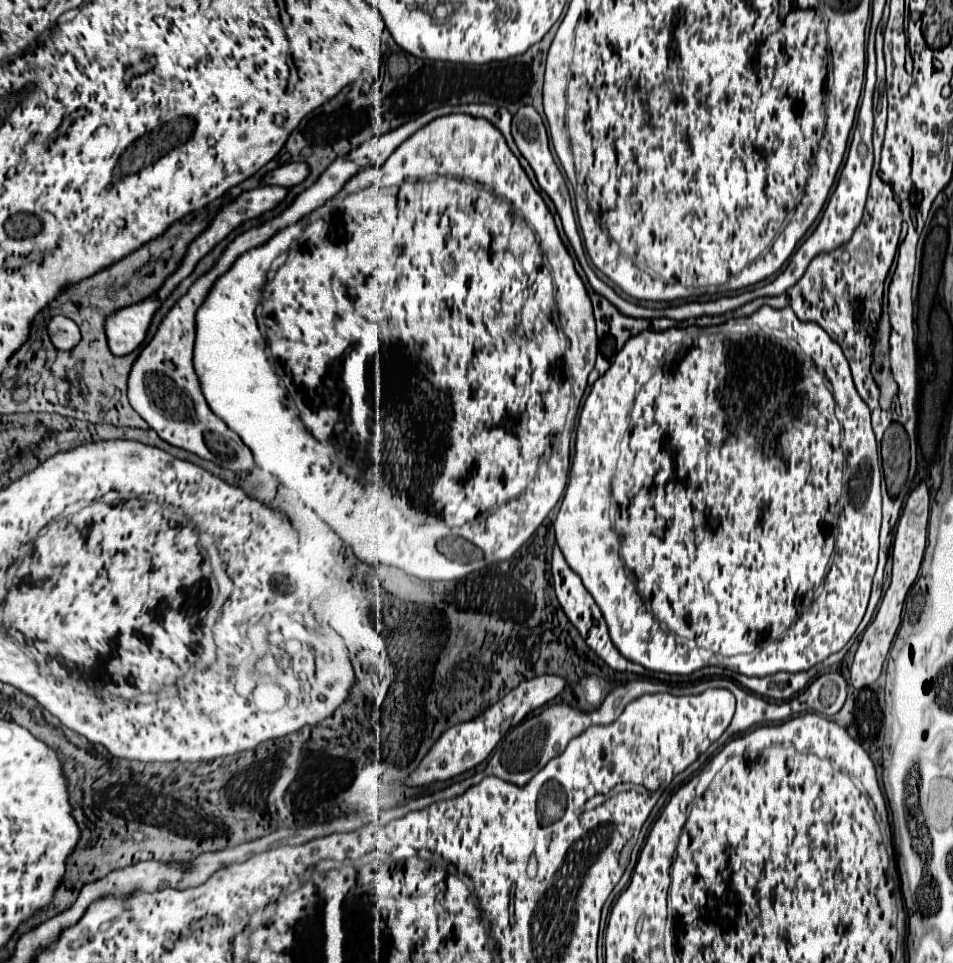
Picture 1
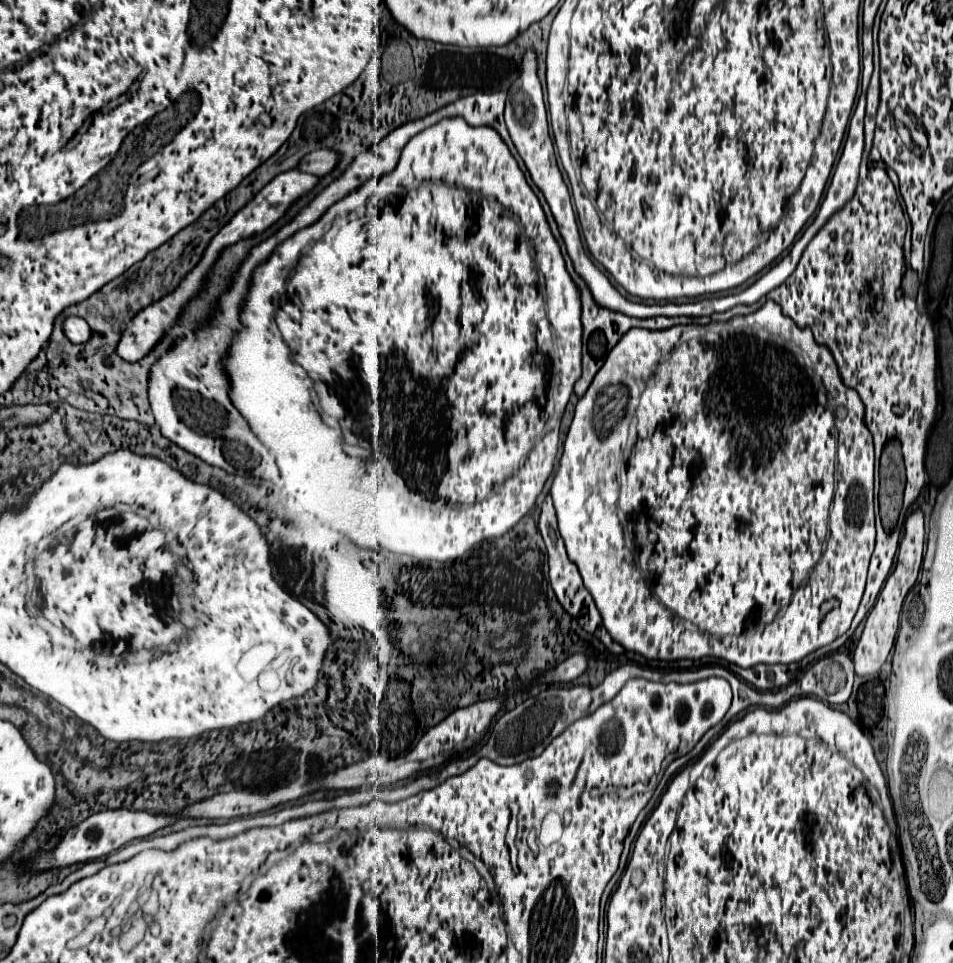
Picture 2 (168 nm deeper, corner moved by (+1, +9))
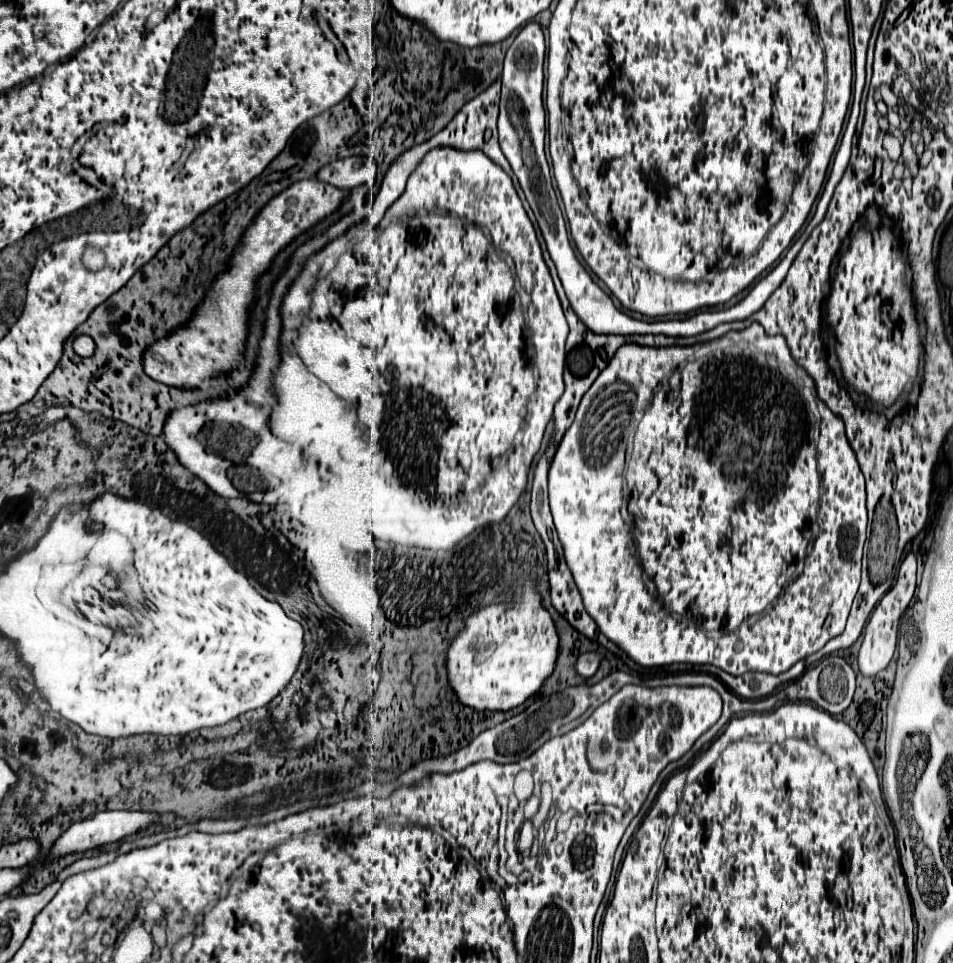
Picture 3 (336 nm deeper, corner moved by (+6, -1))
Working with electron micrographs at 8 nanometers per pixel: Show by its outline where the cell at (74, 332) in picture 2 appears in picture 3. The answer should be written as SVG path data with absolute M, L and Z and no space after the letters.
M87 337L87 341L73 341L73 351L79 355L79 357L91 357L93 351L95 351L95 343L93 339Z

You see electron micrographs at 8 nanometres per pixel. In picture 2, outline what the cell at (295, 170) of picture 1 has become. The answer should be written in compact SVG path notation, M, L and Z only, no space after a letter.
M318 149L318 151L312 151L310 155L306 155L298 167L306 173L316 175L316 177L324 177L324 175L332 173L336 165L338 165L338 153L336 151Z

